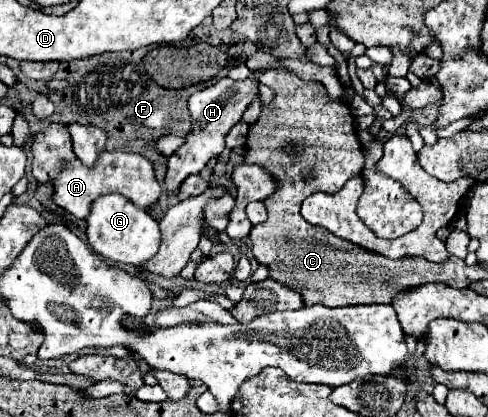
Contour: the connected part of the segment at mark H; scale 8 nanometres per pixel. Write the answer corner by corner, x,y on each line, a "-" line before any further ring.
263,69
253,71
245,81
233,81
229,77
219,79
217,83
213,83
211,87
197,91
189,97
189,111
191,111
191,123
193,129
187,135
187,143
169,157
167,163
167,175
165,175
165,189
167,195
171,195
173,191
179,189
181,181
191,175
191,173
199,173
209,159
221,155
225,151
225,135
231,131
231,127
235,123
241,121
241,115
245,113
245,109
259,97
259,79
261,79

